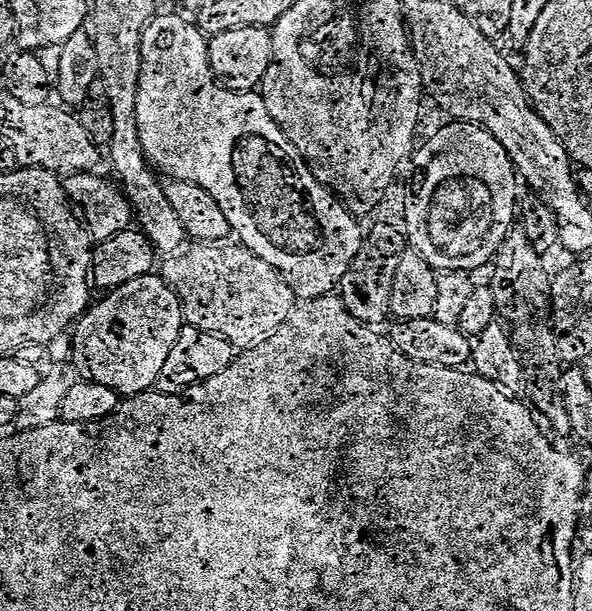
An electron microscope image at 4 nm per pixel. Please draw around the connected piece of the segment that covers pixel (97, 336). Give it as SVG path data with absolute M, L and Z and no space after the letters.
M150 274L143 278L135 278L135 282L127 282L122 288L112 289L106 300L92 305L80 320L76 321L73 336L72 363L78 373L88 383L99 386L111 386L122 398L132 398L150 391L156 385L159 374L163 374L163 366L171 350L175 350L175 342L179 342L181 329L186 327L185 310L177 291L160 275Z

